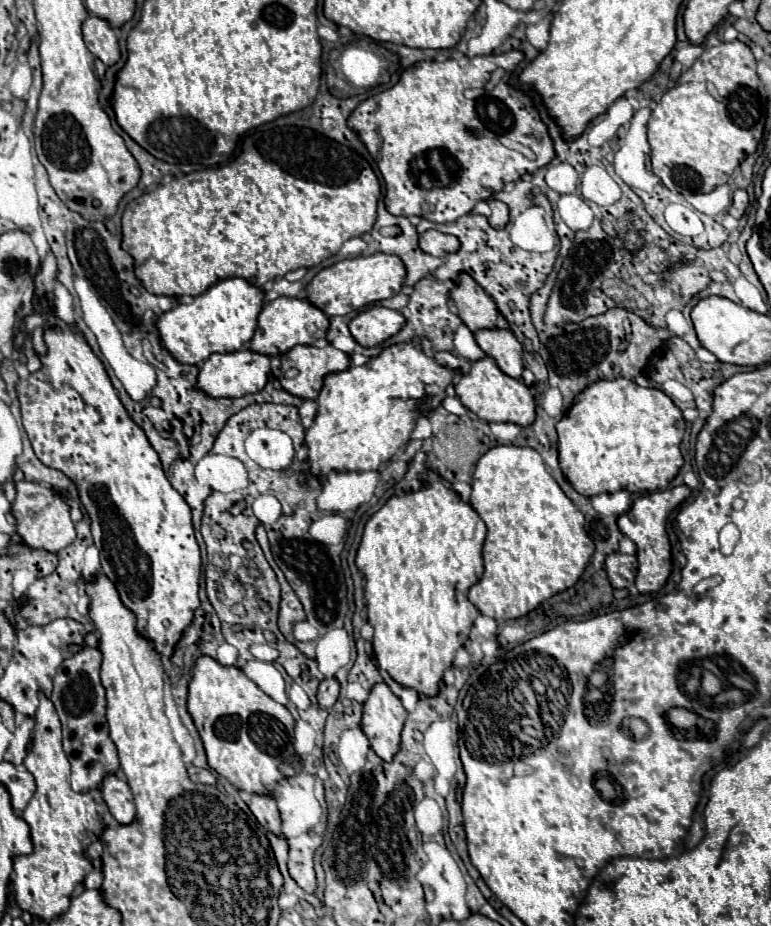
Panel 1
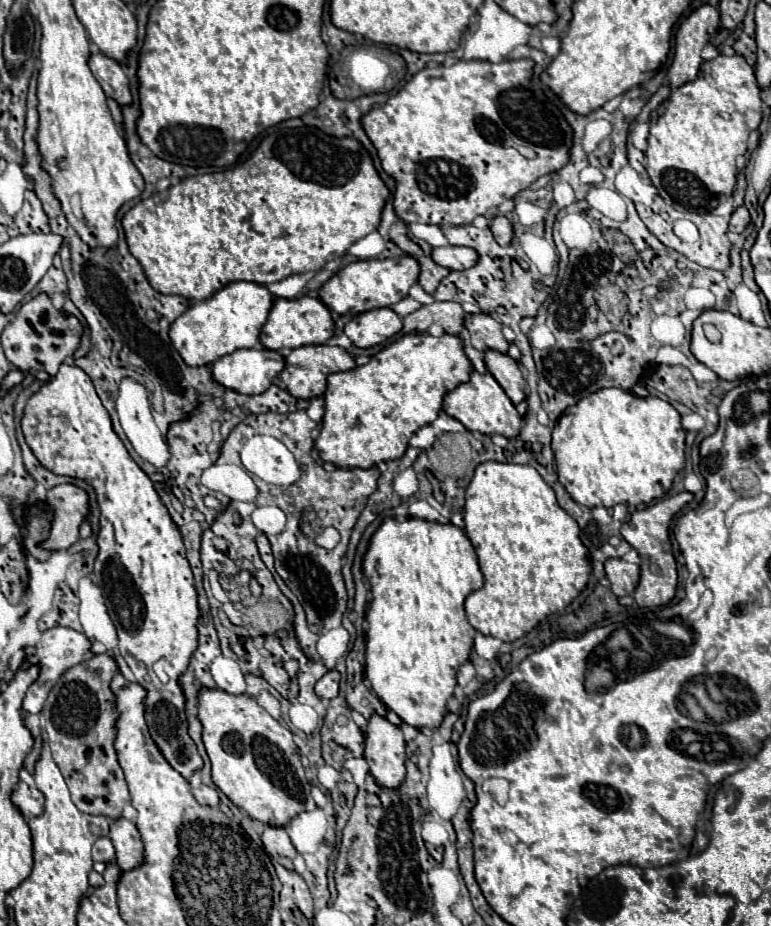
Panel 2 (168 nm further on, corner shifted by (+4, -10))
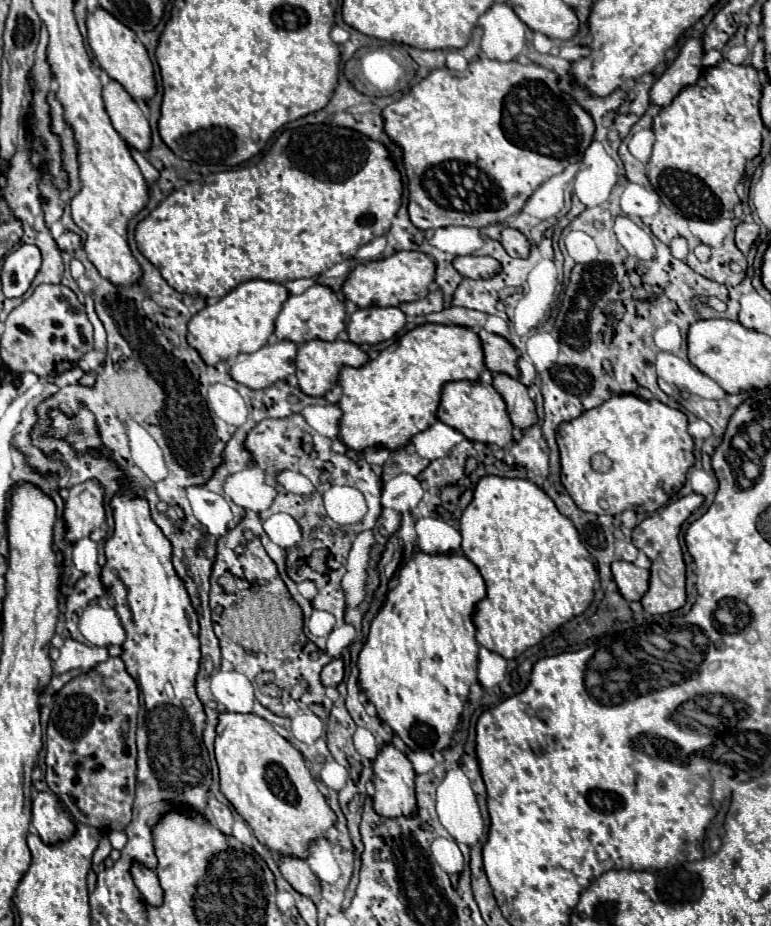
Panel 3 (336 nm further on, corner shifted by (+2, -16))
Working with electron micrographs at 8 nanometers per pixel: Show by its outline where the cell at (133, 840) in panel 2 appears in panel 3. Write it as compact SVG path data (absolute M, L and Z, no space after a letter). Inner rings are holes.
M132 864L132 878L134 878L134 884L138 886L138 890L142 892L144 900L150 904L150 906L160 906L162 904L162 898L164 898L164 890L156 878L156 874L148 868L144 868L142 864Z

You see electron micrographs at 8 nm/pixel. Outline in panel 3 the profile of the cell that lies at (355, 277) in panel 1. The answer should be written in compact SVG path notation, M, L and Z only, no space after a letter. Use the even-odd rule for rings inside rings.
M396 252L388 258L370 260L366 264L358 264L348 280L344 282L344 296L358 304L358 308L368 306L398 306L402 302L414 302L428 296L428 286L436 276L436 262L432 256L424 252Z

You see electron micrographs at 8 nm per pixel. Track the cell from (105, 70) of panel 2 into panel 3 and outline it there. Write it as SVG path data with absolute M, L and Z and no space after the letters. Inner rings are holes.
M110 80L108 86L104 86L104 102L112 126L126 142L126 146L146 154L150 150L152 138L150 138L150 124L142 114L140 106L114 80Z

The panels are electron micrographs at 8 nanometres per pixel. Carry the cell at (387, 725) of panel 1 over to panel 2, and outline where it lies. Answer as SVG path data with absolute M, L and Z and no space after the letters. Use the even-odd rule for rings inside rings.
M374 712L368 720L366 734L364 734L364 758L370 766L370 774L376 778L378 784L388 786L388 788L398 788L406 774L406 768L404 768L406 742L404 742L404 734L402 734L400 726L390 724L384 716Z

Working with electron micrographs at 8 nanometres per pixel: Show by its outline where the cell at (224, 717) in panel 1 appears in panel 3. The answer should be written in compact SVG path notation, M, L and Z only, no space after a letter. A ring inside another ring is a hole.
M224 712L218 718L216 728L216 762L220 768L220 790L236 808L236 812L248 822L260 844L280 856L294 856L306 860L310 856L310 842L326 838L326 832L336 822L336 814L328 806L326 798L318 790L304 756L284 740L270 722L256 714L232 714Z

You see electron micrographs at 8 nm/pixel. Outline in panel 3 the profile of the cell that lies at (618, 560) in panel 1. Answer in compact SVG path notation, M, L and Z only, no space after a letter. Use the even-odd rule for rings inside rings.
M614 562L612 564L612 574L614 580L620 588L620 594L624 594L626 600L630 600L630 608L633 612L642 612L643 607L640 600L646 590L648 590L648 580L650 580L650 572L644 568L638 568L630 562Z

